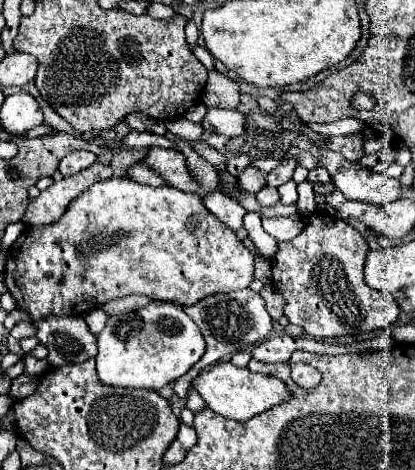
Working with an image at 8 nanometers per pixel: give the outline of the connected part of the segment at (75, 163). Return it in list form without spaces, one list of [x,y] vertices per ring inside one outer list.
[[[70,152],[68,156],[62,158],[60,162],[60,172],[64,176],[72,176],[88,166],[92,166],[96,162],[96,154],[94,152]]]

